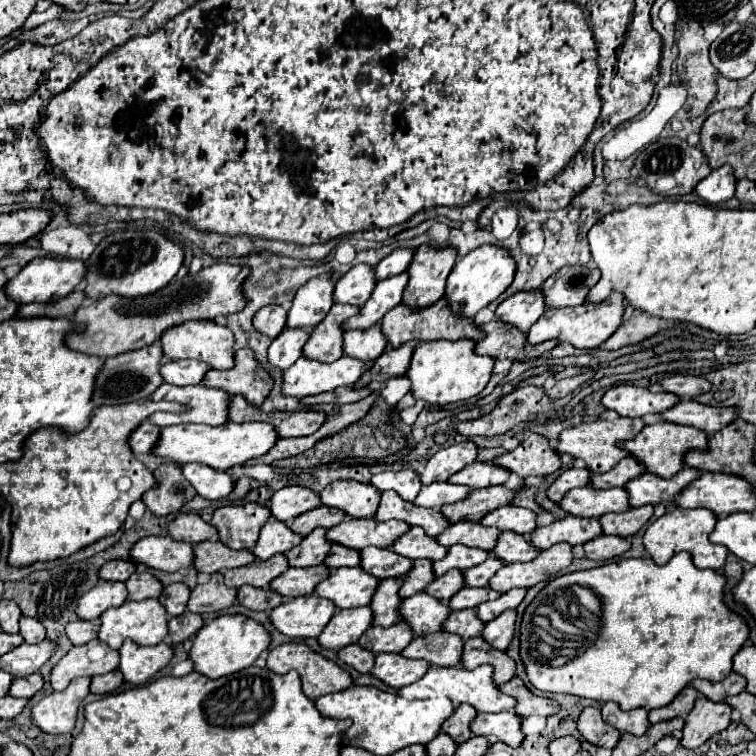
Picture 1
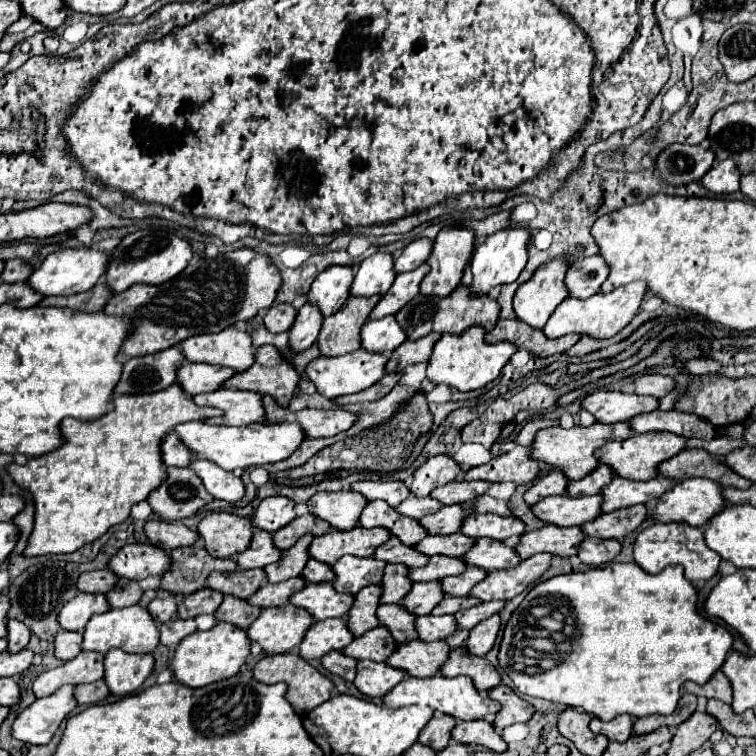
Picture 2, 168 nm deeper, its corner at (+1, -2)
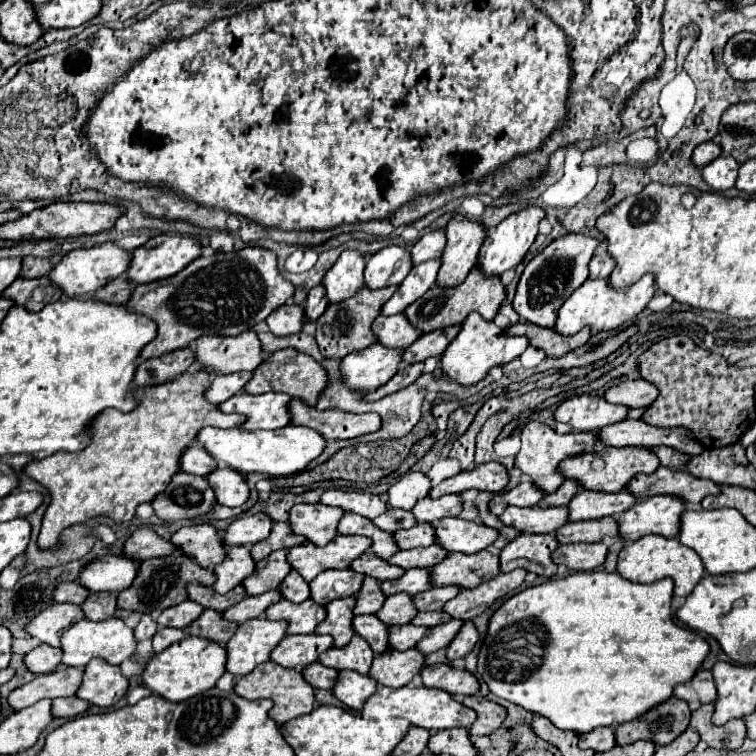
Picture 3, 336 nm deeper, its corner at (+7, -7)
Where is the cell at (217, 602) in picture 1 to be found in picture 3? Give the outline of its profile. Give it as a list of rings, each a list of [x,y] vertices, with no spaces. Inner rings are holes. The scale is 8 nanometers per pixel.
[[[187,600],[187,602],[181,602],[177,606],[171,606],[171,608],[163,610],[157,618],[157,624],[161,628],[185,628],[187,624],[197,620],[201,612],[203,612],[203,608],[197,606],[197,602]]]

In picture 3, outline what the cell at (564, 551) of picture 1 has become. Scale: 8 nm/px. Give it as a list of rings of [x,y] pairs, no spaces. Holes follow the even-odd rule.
[[[513,570],[507,574],[499,574],[489,582],[479,584],[471,590],[461,590],[453,600],[449,600],[441,610],[455,620],[473,620],[481,612],[485,612],[493,602],[505,598],[513,590],[517,590],[525,578],[525,570]]]

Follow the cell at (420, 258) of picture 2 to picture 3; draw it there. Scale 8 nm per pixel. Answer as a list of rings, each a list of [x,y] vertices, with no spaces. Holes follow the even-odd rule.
[[[445,228],[431,230],[431,232],[423,234],[423,236],[421,236],[413,246],[411,246],[413,264],[421,264],[421,262],[431,260],[431,258],[441,258],[445,244],[447,244]]]

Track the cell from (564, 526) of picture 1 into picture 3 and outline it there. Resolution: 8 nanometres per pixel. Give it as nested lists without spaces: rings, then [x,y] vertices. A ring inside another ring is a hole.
[[[519,534],[499,554],[501,572],[523,568],[527,572],[535,572],[537,576],[553,578],[557,574],[557,566],[551,560],[551,552],[557,546],[559,544],[553,534]]]

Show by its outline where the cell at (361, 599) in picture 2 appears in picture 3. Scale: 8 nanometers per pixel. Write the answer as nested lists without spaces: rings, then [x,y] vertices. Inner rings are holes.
[[[339,598],[325,604],[327,616],[315,628],[315,634],[329,634],[333,638],[333,646],[341,648],[353,638],[353,602],[355,598]]]

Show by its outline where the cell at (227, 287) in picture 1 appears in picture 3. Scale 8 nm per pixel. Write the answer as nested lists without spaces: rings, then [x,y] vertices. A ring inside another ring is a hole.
[[[247,246],[243,250],[229,252],[229,254],[217,252],[209,258],[201,256],[195,262],[191,262],[189,266],[185,266],[185,270],[181,270],[169,278],[149,282],[149,284],[139,284],[135,288],[131,300],[127,302],[127,308],[149,316],[159,326],[157,338],[153,342],[149,342],[149,346],[145,346],[145,350],[141,352],[141,358],[149,360],[149,358],[157,358],[161,354],[167,354],[171,350],[185,348],[193,340],[197,340],[205,334],[207,336],[213,336],[213,334],[237,336],[245,330],[251,330],[257,322],[265,320],[273,310],[287,304],[287,300],[293,298],[293,294],[295,294],[295,286],[291,282],[287,282],[277,268],[277,254],[271,250],[259,248],[259,246]]]

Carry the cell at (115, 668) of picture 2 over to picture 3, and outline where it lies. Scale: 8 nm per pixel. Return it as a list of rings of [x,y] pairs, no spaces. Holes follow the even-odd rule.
[[[95,658],[85,666],[83,682],[75,696],[93,706],[109,708],[125,696],[127,686],[129,680],[121,676],[119,666],[109,666],[101,658]]]

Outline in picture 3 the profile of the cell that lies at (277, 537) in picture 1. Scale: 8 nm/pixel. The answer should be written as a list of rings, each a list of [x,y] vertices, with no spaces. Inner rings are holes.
[[[231,546],[231,548],[227,548],[225,560],[213,568],[213,574],[217,578],[213,584],[213,590],[217,594],[227,594],[231,588],[241,584],[243,578],[253,574],[253,570],[255,570],[255,562],[249,554],[249,548]]]

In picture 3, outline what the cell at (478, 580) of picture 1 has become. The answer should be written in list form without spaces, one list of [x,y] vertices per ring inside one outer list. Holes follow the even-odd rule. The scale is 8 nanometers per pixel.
[[[445,586],[445,588],[429,588],[421,594],[413,596],[413,604],[417,610],[441,610],[441,606],[455,598],[461,590],[457,586]]]

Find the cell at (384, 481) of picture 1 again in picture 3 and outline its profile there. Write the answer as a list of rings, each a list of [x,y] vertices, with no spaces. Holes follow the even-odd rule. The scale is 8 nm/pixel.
[[[327,490],[321,500],[325,506],[337,506],[343,512],[353,512],[363,518],[377,518],[387,510],[385,500],[377,494],[367,492],[343,492],[343,490]]]

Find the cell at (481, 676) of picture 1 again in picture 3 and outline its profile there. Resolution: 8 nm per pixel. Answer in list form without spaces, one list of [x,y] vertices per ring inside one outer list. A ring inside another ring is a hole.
[[[379,686],[371,698],[365,700],[361,712],[363,718],[379,720],[379,718],[389,718],[389,716],[401,716],[407,718],[413,726],[421,726],[425,730],[445,730],[445,728],[469,728],[475,722],[473,710],[461,706],[461,702],[451,700],[451,694],[445,694],[443,690],[429,690],[425,686],[419,688],[385,688]]]

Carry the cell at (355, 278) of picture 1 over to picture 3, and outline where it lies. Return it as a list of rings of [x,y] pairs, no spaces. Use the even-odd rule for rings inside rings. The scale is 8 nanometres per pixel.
[[[387,246],[373,254],[365,268],[365,286],[371,290],[401,284],[411,272],[413,260],[405,246]]]

